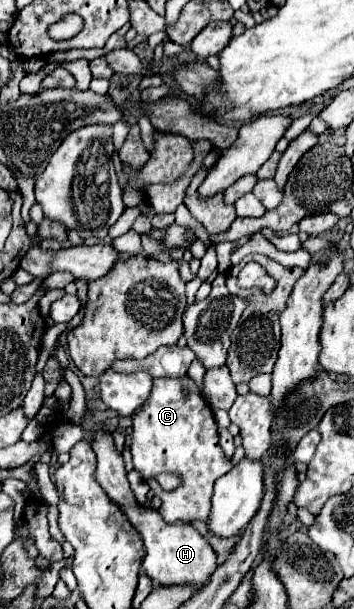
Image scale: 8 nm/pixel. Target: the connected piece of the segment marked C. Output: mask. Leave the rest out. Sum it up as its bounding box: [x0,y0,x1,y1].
[132,379,232,523]

